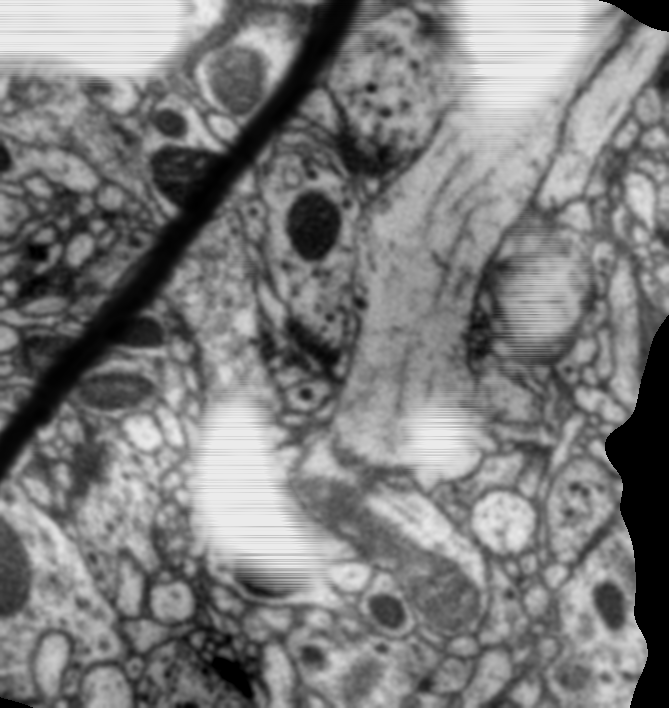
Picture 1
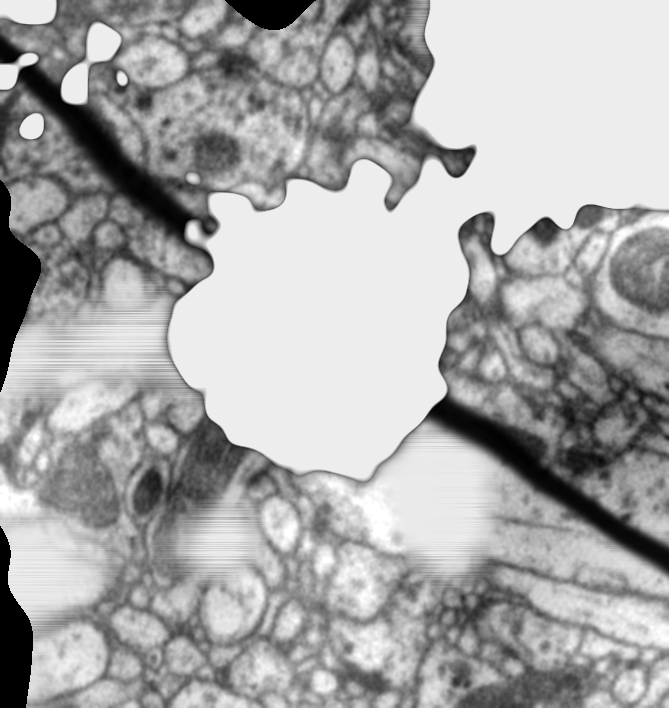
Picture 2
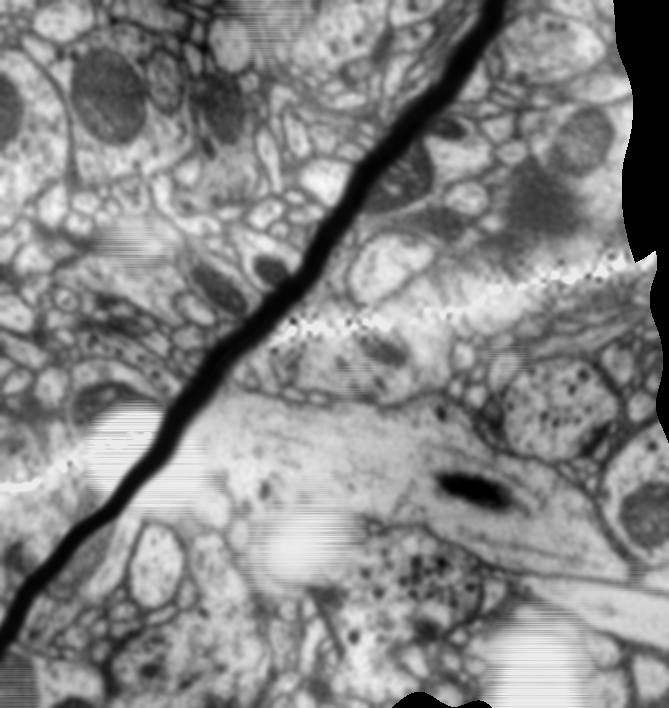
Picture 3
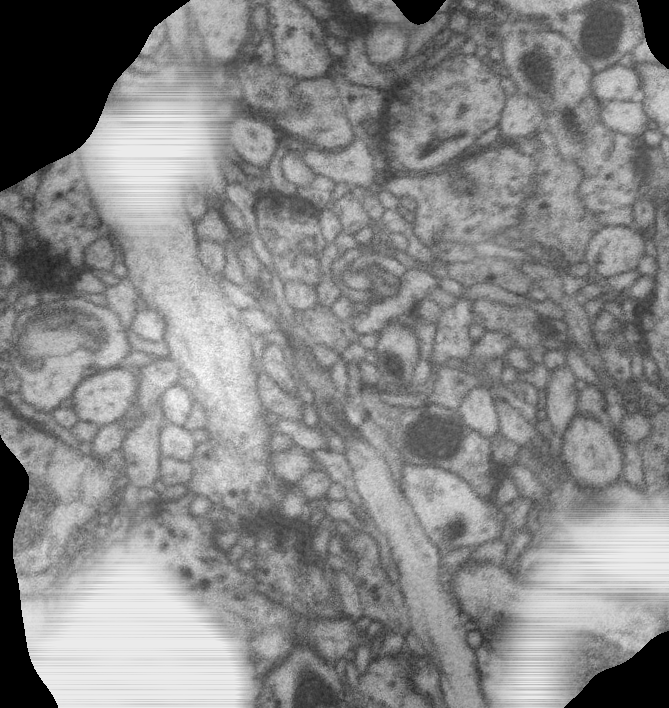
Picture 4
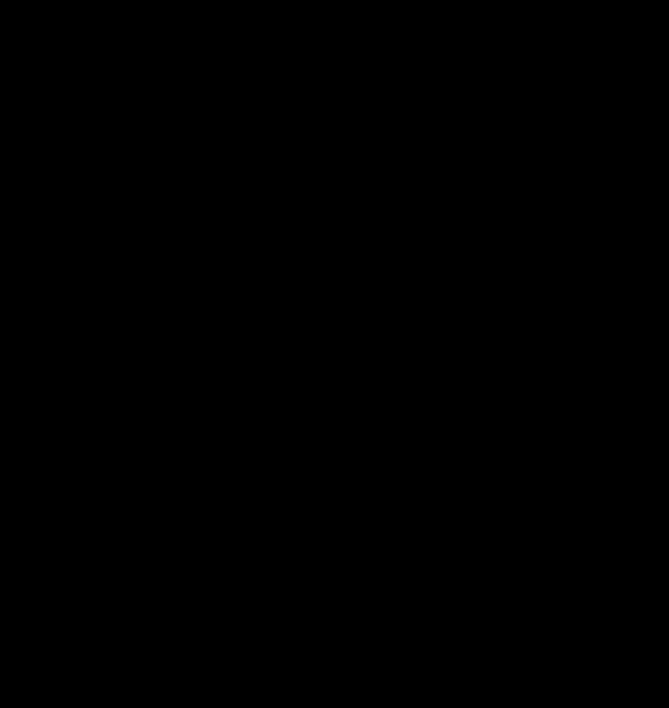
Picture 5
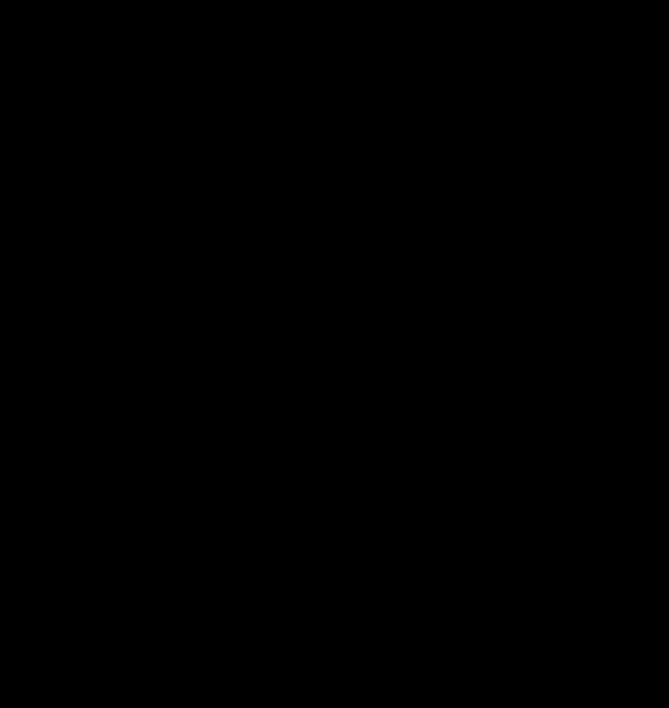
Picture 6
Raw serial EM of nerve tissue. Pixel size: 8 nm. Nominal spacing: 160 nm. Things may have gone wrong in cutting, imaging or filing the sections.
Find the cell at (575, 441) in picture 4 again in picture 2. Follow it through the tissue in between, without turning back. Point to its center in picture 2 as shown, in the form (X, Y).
(401, 176)

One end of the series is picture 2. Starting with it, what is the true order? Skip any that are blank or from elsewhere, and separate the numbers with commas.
2, 1, 3, 4

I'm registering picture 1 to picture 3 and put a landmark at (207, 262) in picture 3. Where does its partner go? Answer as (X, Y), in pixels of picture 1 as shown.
(108, 381)

